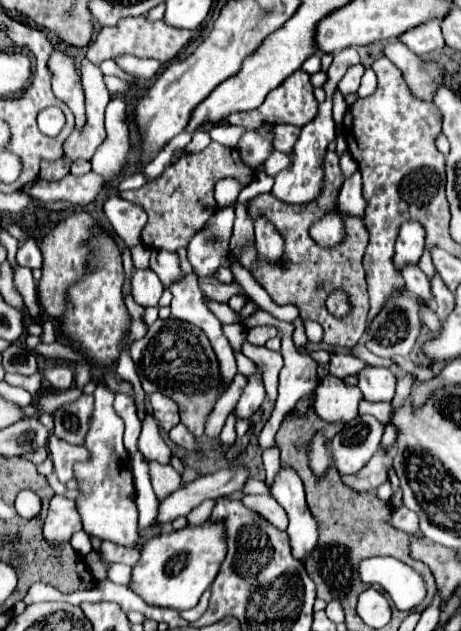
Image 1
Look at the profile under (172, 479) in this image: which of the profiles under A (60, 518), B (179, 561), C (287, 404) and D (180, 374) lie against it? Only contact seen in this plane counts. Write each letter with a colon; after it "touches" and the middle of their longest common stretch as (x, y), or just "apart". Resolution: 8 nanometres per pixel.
A: apart
B: apart
C: apart
D: apart

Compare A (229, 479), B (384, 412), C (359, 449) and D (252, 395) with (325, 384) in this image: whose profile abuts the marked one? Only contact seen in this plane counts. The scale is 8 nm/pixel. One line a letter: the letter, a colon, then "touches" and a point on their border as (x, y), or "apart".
A: apart
B: touches (358, 406)
C: touches (351, 419)
D: apart

